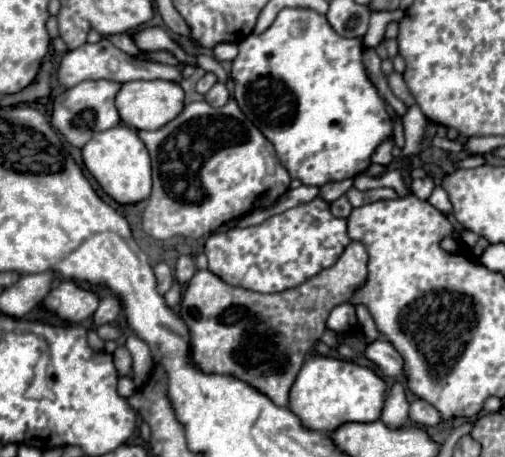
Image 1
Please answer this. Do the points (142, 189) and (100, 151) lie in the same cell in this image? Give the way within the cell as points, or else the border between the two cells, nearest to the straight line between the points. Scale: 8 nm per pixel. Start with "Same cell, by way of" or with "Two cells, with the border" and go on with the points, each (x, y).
Same cell, by way of (144, 178), (96, 156)

